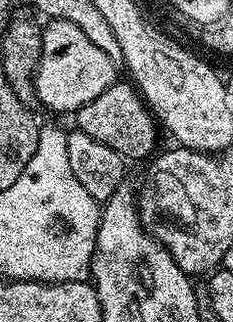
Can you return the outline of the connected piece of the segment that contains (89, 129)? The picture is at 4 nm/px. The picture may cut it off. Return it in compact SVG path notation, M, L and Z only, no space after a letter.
M123 80L114 82L106 92L95 96L91 104L83 104L83 108L75 111L75 119L77 118L75 126L76 129L87 132L87 136L99 140L99 144L106 144L107 148L119 152L127 160L145 157L148 159L156 151L159 128L140 93L130 83L123 82Z

